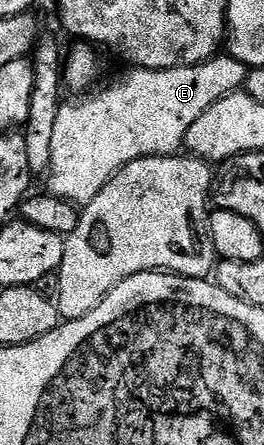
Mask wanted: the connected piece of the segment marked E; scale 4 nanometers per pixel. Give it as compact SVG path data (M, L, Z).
M214 57L208 62L198 62L195 66L178 66L168 70L131 68L128 74L121 75L112 86L104 90L96 89L80 97L83 98L80 102L64 101L57 112L57 125L53 128L51 168L46 179L46 189L67 202L86 204L93 200L93 196L97 196L97 192L101 192L101 188L105 188L105 184L109 184L117 171L133 160L178 155L184 149L189 128L209 111L210 106L244 89L248 66L234 60L219 61L218 57Z

